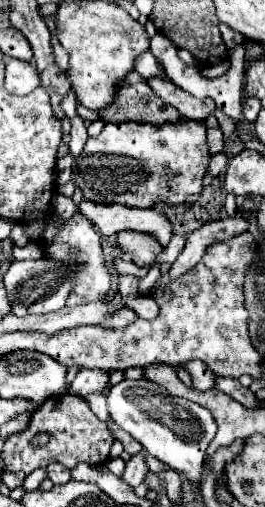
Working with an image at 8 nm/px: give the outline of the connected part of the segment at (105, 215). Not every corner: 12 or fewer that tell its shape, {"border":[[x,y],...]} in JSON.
{"border":[[92,203],[78,209],[108,237],[124,229],[152,233],[162,245],[172,225],[154,209]]}

